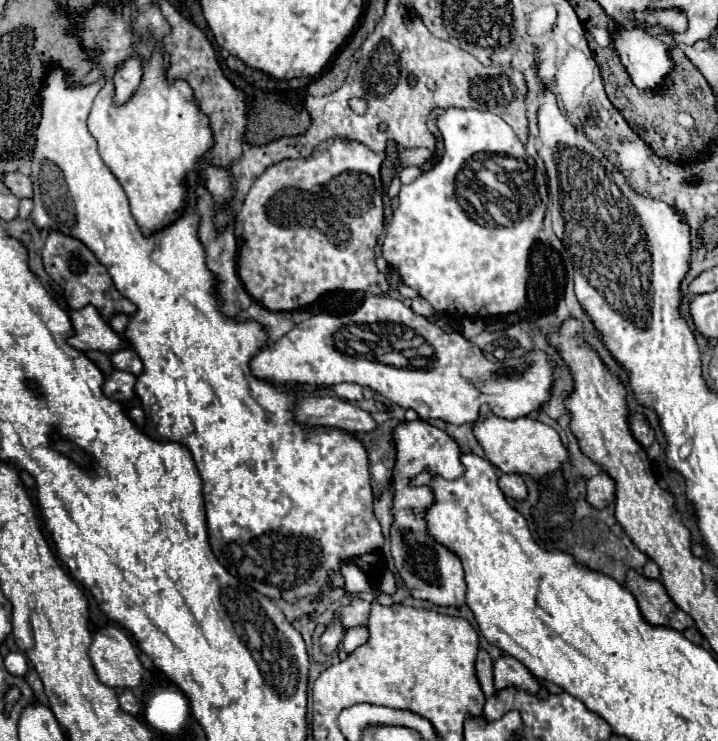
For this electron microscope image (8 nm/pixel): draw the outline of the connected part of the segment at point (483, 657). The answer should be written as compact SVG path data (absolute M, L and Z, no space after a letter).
M480 649L478 659L476 659L476 675L478 675L478 681L480 681L480 687L482 687L484 695L486 697L496 695L496 687L494 687L494 663L492 663L490 655L484 649Z

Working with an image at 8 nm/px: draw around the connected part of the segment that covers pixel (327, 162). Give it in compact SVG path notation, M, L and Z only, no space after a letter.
M328 139L324 143L320 143L310 157L306 159L284 159L272 167L268 167L250 187L242 209L236 215L236 233L242 239L240 245L240 253L238 253L238 275L246 287L246 291L258 301L262 303L266 309L270 311L294 311L294 309L302 309L310 303L314 303L322 293L326 291L370 291L374 295L386 293L388 291L388 283L386 283L386 275L378 271L376 267L376 245L378 245L378 237L384 231L384 203L382 203L382 181L380 181L380 165L382 165L382 157L376 155L372 149L368 149L366 145L358 143L358 141L350 141L350 139Z

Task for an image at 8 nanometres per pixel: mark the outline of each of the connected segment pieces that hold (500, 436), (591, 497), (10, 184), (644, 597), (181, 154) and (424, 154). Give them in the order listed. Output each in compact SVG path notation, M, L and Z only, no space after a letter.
M486 405L480 409L480 421L474 423L474 435L480 441L486 457L502 473L518 473L532 479L542 479L544 475L552 475L552 471L564 467L564 463L570 459L570 453L562 445L560 435L550 425L544 425L542 421L530 417L500 419L492 415Z
M598 473L588 481L586 495L592 507L608 507L614 503L614 481L606 473Z
M18 171L14 173L4 173L2 175L2 181L4 185L16 195L16 197L32 197L32 181L28 175L22 175Z
M628 571L626 589L636 597L642 617L656 627L672 627L684 631L694 625L692 617L686 615L676 603L668 597L660 581L650 581L636 571Z
M154 53L144 61L144 79L134 97L124 105L114 105L112 95L114 87L112 83L106 83L94 99L88 117L88 129L98 141L102 161L122 183L132 215L142 233L150 235L170 225L180 215L186 197L184 177L188 177L190 171L204 171L206 189L214 195L216 205L220 207L216 225L224 229L230 213L224 211L222 205L234 197L232 177L226 169L210 167L198 161L212 147L212 131L208 127L206 115L202 115L192 101L190 85L184 81L170 85L164 77L162 55Z
M400 149L400 165L418 165L422 167L432 159L434 151L430 149Z

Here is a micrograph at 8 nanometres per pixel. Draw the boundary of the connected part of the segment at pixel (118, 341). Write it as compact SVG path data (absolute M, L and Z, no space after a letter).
M86 305L78 311L70 311L70 323L72 335L68 337L68 343L78 351L96 349L102 353L114 353L126 347L124 339L110 329L106 319L102 319L92 305Z

